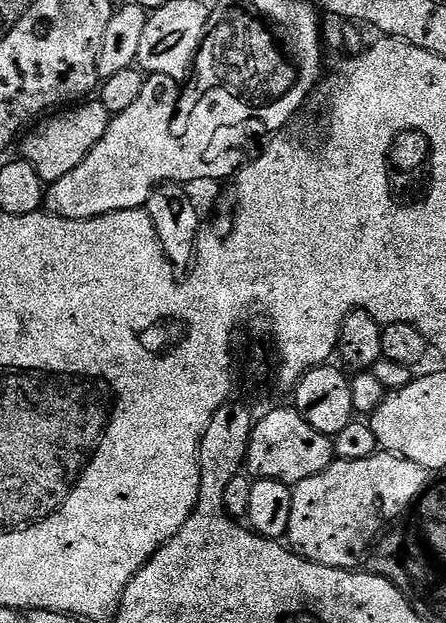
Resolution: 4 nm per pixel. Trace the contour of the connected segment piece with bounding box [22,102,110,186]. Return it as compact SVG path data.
M84 102L71 110L49 115L27 133L23 141L23 159L35 166L45 185L56 184L58 178L66 178L66 174L70 174L70 170L74 170L74 166L78 166L78 162L82 162L82 158L86 158L86 154L94 150L94 146L98 146L98 142L106 134L109 123L109 112L98 102Z

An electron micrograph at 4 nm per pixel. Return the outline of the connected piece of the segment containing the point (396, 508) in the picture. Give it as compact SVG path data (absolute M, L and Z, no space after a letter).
M387 450L361 460L333 459L326 471L292 488L287 543L293 552L316 564L355 569L359 565L356 563L373 551L376 535L383 530L384 524L398 519L408 507L409 511L429 484L428 469Z

